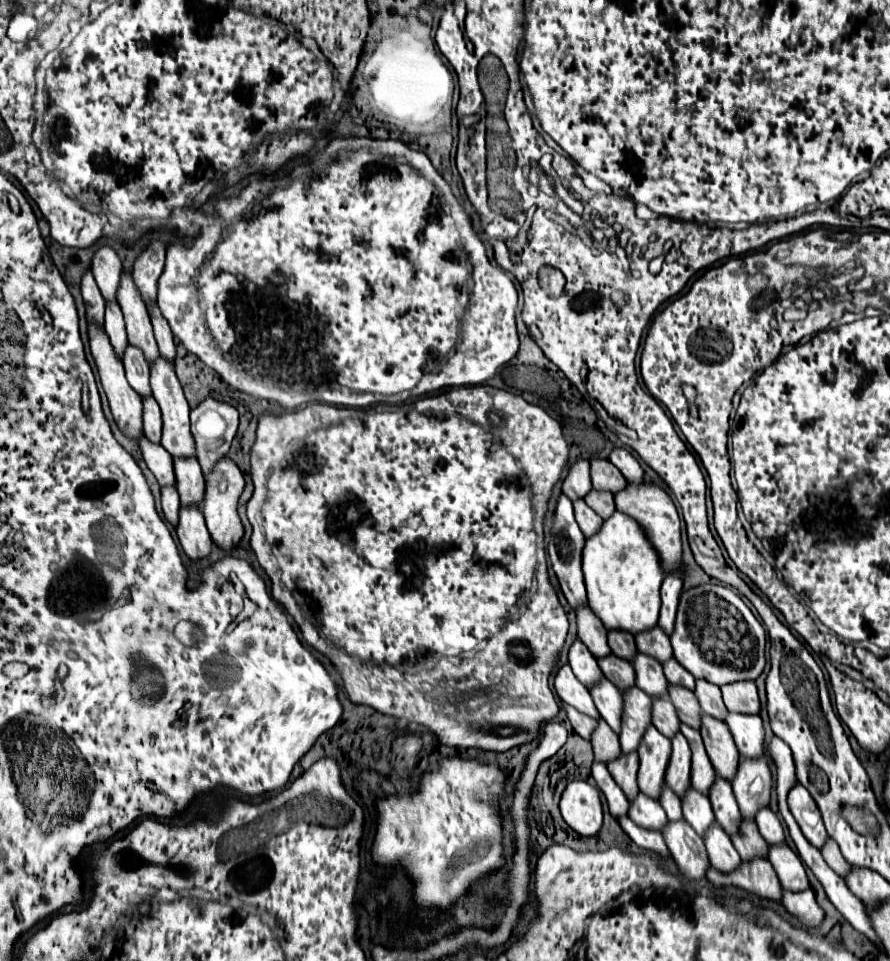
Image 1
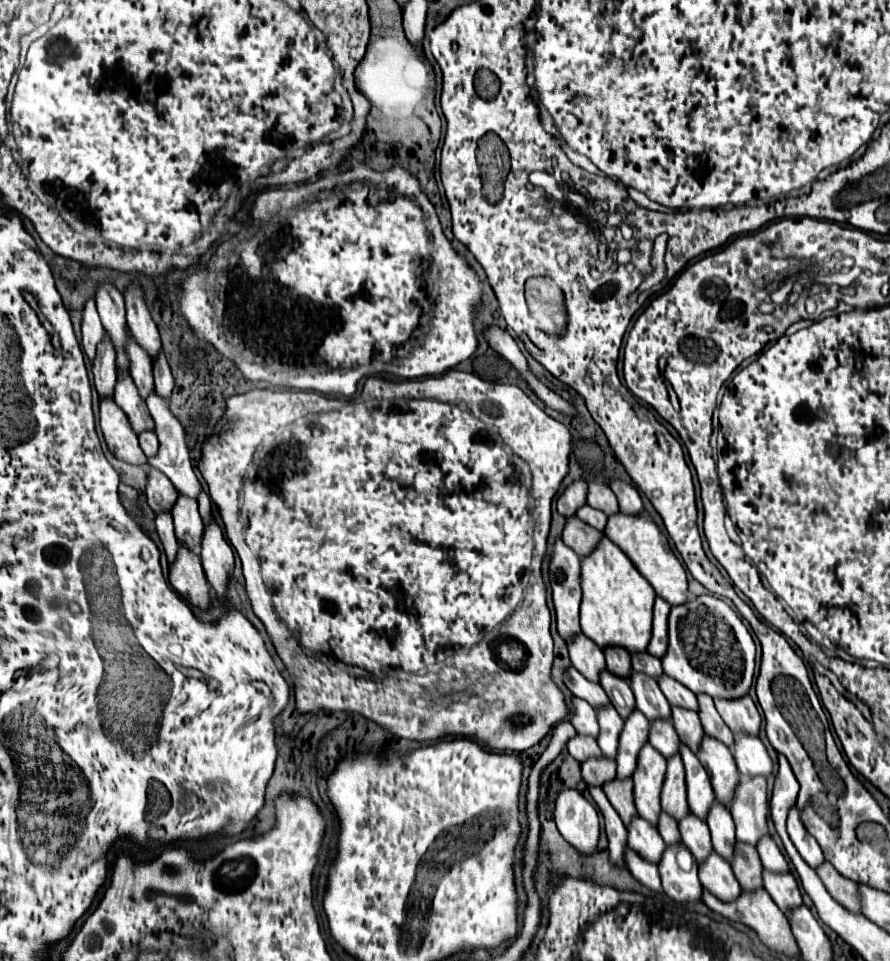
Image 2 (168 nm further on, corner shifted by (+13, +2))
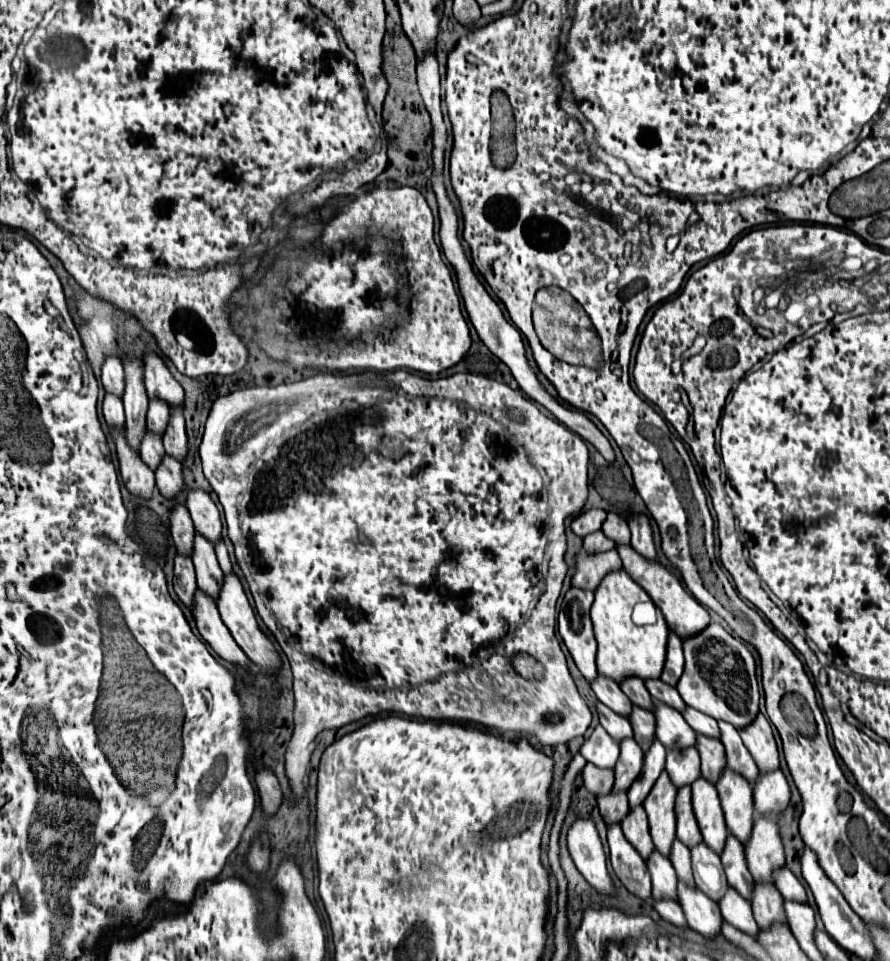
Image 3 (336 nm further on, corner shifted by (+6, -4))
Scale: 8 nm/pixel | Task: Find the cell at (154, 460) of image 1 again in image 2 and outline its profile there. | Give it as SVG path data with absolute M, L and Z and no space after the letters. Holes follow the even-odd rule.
M149 469L147 477L147 503L155 513L171 511L175 505L175 499L179 497L177 489L171 485L171 481L159 473L157 469Z

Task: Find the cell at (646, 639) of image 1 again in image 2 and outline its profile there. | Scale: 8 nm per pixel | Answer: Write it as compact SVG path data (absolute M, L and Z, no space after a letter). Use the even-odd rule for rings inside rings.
M633 653L631 661L633 661L633 671L645 673L645 675L649 675L653 679L659 679L663 675L661 661L655 659L655 657L651 657L649 653Z

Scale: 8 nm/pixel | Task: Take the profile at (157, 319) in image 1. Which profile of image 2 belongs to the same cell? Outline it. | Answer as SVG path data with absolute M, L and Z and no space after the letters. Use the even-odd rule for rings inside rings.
M163 353L159 355L159 361L155 361L155 365L153 365L153 375L155 375L155 393L169 401L171 399L171 391L175 387L175 381L173 381L171 369L169 369Z

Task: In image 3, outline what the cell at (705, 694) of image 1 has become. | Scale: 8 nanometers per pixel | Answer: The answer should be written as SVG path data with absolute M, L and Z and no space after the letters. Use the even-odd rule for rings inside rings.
M718 721L720 725L720 741L726 749L726 763L732 771L740 773L742 777L746 777L750 783L754 783L754 779L758 777L758 767L752 759L752 755L748 753L748 749L744 747L738 731L734 725L726 723L726 721Z

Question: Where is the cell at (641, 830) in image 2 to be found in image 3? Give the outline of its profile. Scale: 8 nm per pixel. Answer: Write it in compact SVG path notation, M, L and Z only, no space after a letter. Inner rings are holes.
M654 849L650 853L650 857L646 859L646 867L652 875L652 897L660 899L660 897L672 897L676 899L676 871L670 863L670 859L666 855L662 855L658 849Z

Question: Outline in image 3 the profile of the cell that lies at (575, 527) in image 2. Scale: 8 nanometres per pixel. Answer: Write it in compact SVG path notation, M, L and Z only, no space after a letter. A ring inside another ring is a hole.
M582 549L576 555L576 571L572 575L572 585L582 587L582 589L596 589L606 573L620 567L622 567L622 561L618 557L618 551L588 555Z

